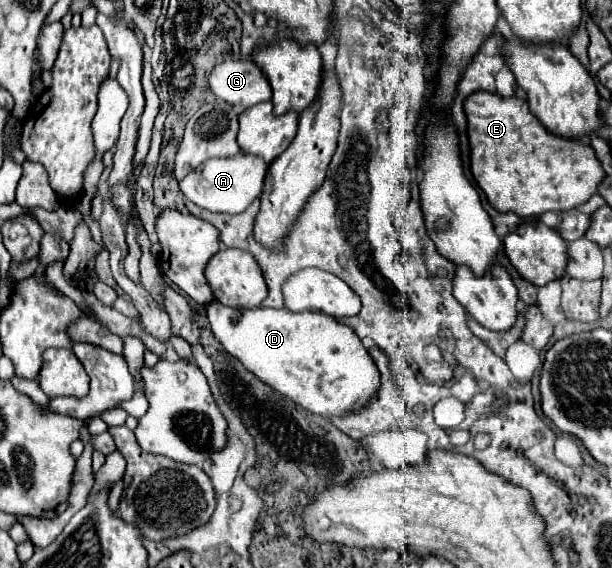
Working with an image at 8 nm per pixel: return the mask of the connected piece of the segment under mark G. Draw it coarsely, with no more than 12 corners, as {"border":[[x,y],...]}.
{"border":[[251,60],[219,62],[209,86],[219,100],[251,108],[271,100]]}

